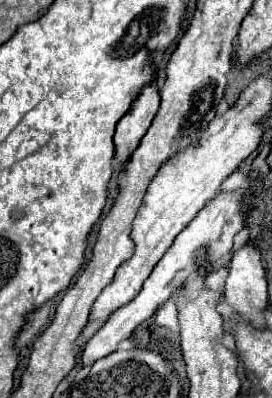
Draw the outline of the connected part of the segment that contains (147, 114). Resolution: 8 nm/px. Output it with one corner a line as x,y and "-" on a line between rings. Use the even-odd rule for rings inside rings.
145,86
131,110
119,120
113,142
115,142
115,160
123,166
127,158
131,158
133,150
139,146
139,140
151,126
155,114
159,110
159,92
157,86

